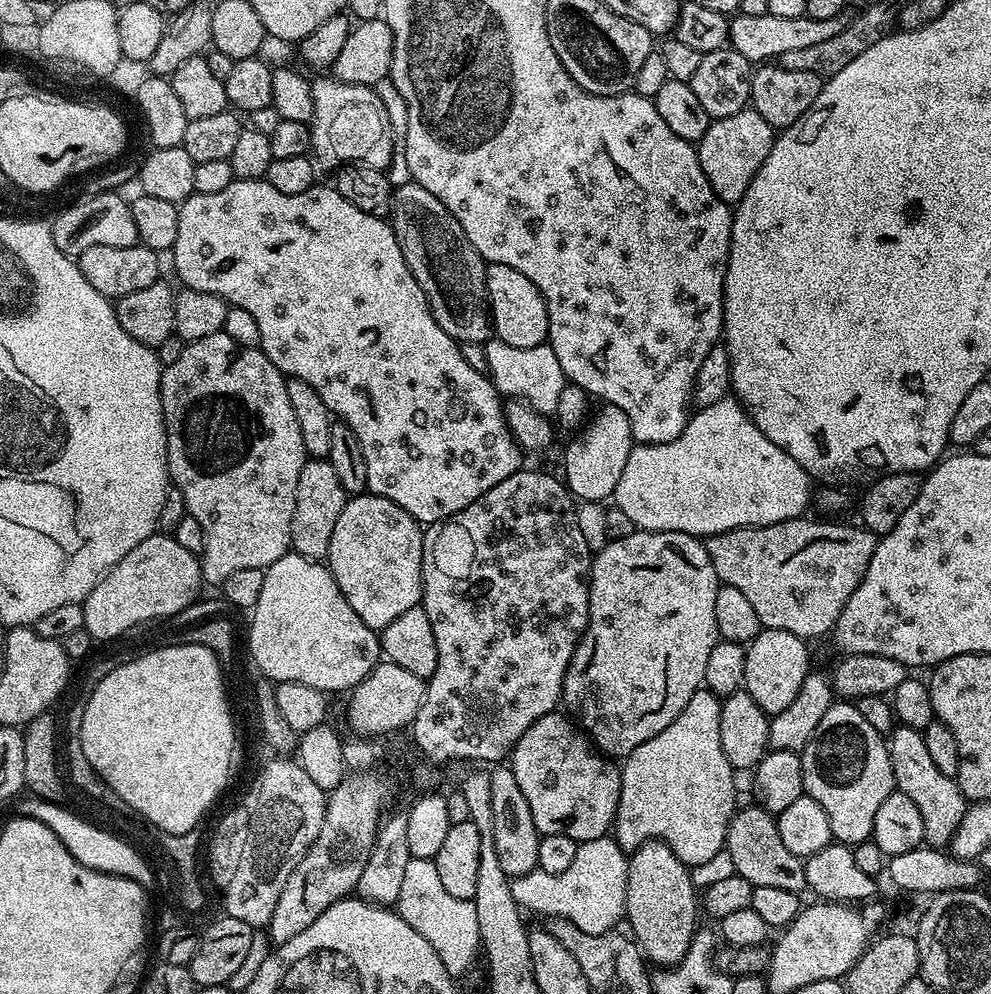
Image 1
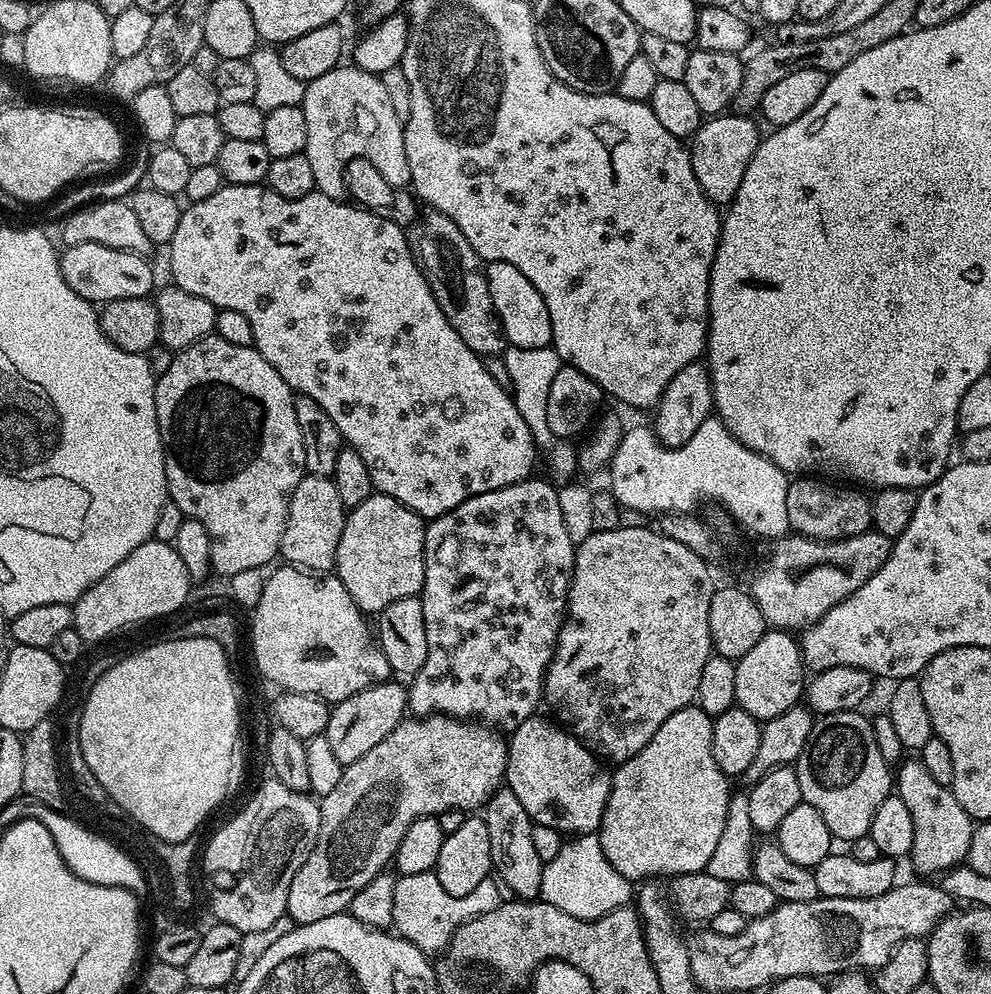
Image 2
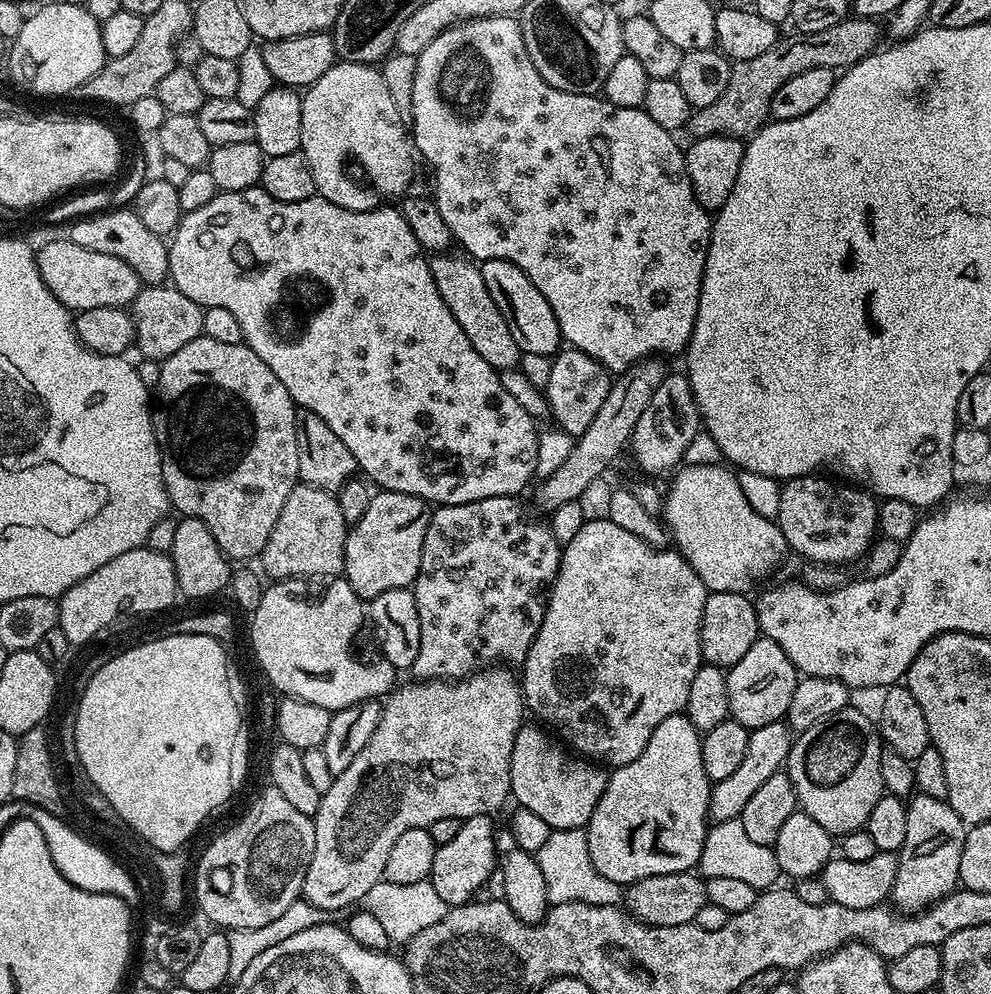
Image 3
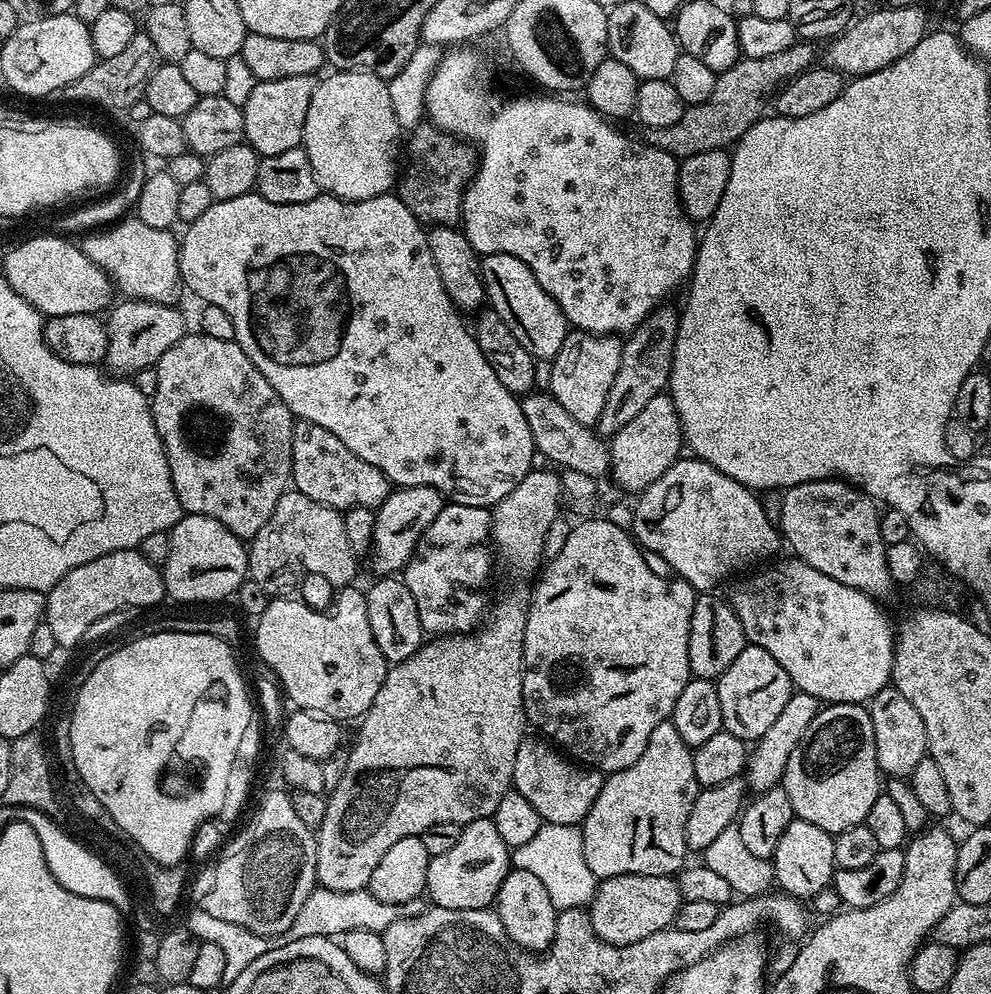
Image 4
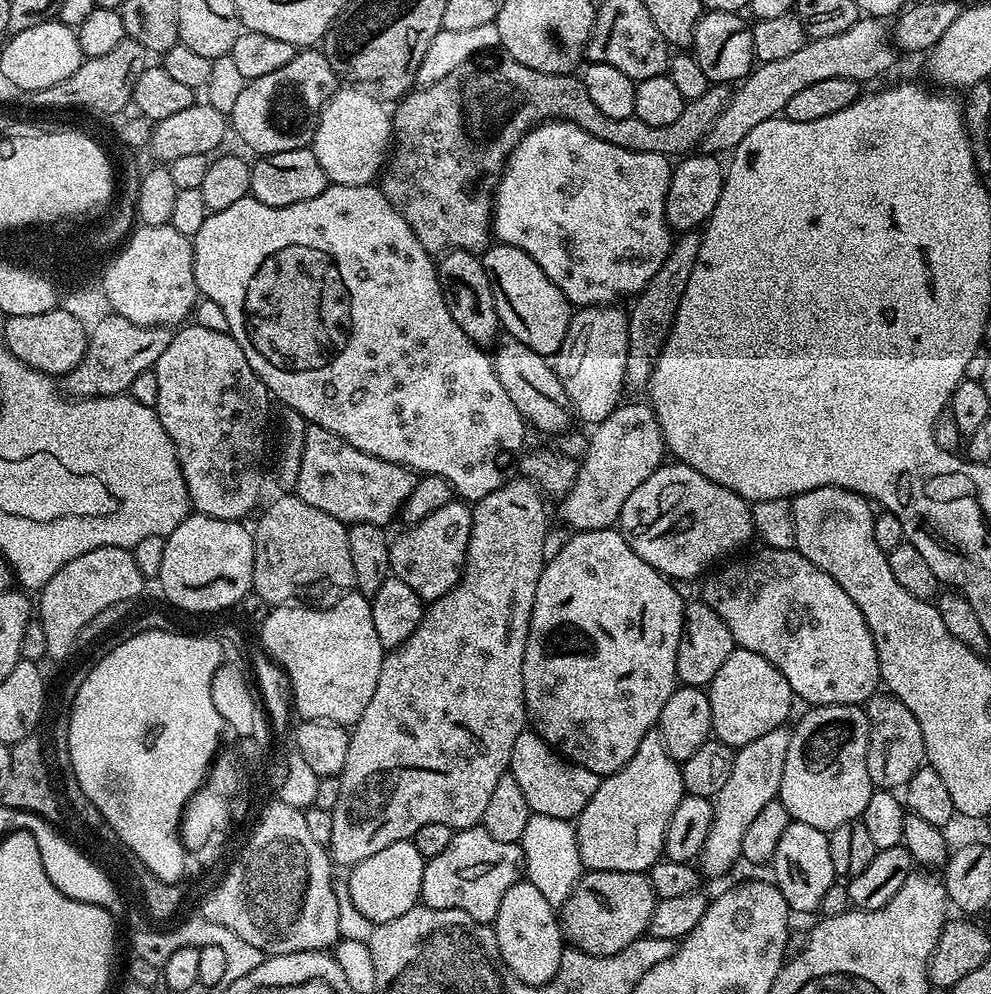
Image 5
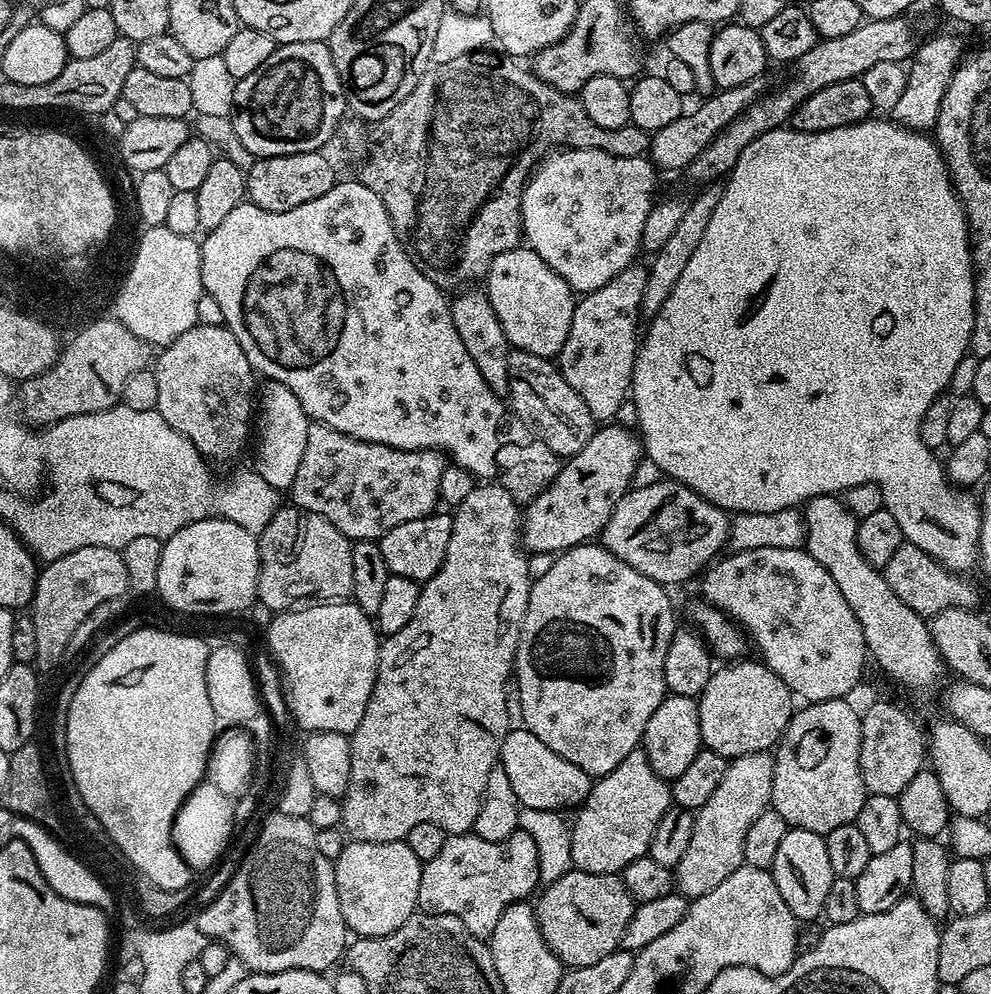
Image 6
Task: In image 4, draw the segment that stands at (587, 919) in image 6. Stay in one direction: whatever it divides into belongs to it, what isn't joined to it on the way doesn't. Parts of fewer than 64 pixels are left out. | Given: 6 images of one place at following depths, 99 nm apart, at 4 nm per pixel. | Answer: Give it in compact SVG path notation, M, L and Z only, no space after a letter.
M622 874L605 876L599 881L592 903L587 909L588 920L597 938L614 946L630 946L658 934L658 930L673 927L680 909L680 888L672 876Z

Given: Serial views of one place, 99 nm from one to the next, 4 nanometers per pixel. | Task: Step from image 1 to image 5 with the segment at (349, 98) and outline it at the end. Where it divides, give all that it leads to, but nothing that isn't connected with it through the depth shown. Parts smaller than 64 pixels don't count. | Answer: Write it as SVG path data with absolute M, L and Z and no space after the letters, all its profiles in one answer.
M354 86L337 89L317 117L311 149L333 184L366 185L379 177L392 139L392 117L369 91Z

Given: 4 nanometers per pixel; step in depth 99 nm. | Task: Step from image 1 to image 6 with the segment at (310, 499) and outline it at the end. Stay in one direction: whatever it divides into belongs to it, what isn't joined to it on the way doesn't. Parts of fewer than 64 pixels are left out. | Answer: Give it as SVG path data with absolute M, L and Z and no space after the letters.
M282 506L258 533L260 573L256 595L275 614L305 602L344 602L354 586L353 541L340 533L326 518L310 510Z

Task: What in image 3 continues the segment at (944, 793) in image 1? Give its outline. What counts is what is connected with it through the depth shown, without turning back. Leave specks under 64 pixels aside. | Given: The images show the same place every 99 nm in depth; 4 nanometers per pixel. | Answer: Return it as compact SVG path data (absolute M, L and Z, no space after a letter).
M925 792L913 795L907 806L906 842L902 842L898 853L898 874L891 899L896 900L897 909L915 914L957 891L966 825L954 814L947 800L932 798Z

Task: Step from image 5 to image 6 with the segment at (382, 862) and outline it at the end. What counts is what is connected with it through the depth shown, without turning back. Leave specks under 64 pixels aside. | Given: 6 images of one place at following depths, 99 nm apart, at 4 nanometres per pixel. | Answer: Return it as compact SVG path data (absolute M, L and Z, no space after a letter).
M349 839L334 862L338 906L349 933L361 936L385 936L418 908L418 886L422 882L422 861L403 840L362 842Z

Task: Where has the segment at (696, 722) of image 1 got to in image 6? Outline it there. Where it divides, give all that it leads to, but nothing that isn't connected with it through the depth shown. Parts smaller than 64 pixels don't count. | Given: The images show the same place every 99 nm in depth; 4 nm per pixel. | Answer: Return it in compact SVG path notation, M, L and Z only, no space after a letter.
M643 747L634 749L610 774L599 777L593 783L584 803L575 809L576 821L571 821L572 841L570 854L573 869L590 874L623 873L634 858L648 854L650 838L654 838L654 826L662 822L662 814L673 807L669 781L663 780L650 766Z

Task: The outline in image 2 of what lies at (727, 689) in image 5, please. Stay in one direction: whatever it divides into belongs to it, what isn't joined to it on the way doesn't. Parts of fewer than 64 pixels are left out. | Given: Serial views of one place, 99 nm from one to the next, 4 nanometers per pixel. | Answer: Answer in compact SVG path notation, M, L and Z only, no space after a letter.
M766 630L740 660L735 661L735 707L746 710L758 721L778 718L801 703L806 687L806 665L797 637L788 630Z

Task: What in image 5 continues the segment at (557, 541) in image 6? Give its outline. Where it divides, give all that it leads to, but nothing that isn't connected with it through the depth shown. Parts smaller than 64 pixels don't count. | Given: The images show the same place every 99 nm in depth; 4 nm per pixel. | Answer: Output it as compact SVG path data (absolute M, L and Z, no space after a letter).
M621 403L610 418L591 429L584 461L579 461L576 470L576 484L559 501L560 516L573 533L613 527L626 498L665 463L664 435L651 403L628 403Z

